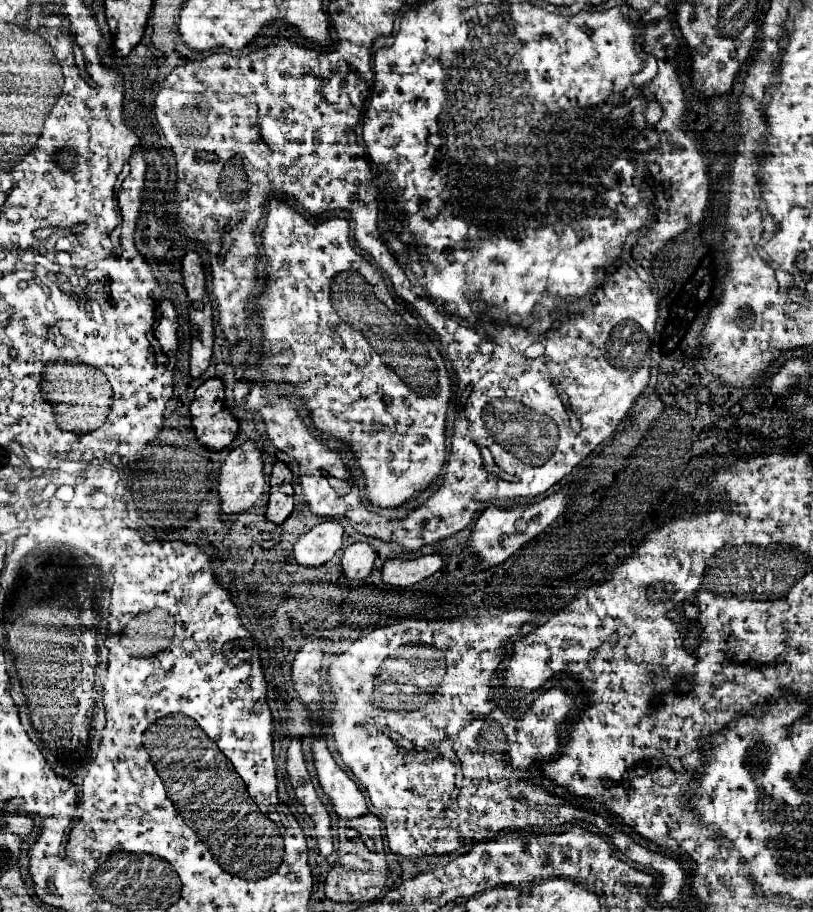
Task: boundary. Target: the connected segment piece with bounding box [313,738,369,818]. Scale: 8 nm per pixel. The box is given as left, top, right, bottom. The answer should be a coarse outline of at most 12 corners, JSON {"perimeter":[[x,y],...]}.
{"perimeter":[[315,738],[319,784],[341,818],[369,812],[363,792]]}

